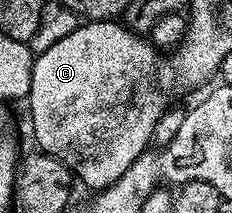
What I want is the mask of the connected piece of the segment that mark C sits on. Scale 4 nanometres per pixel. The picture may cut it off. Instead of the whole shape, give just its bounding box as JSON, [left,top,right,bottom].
[28,21,168,193]

